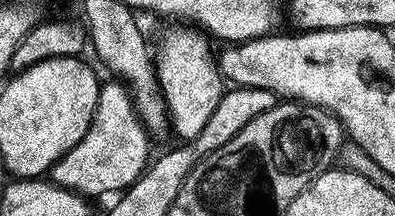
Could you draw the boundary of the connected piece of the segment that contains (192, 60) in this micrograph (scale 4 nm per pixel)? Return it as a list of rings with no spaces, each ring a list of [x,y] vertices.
[[[183,24],[172,26],[175,27],[163,34],[163,46],[154,47],[154,68],[170,111],[170,125],[175,134],[180,134],[180,139],[188,140],[197,137],[205,124],[209,123],[210,116],[222,100],[225,79],[218,70],[216,55],[211,55],[212,43],[208,35]]]

